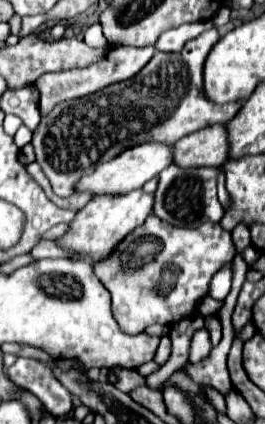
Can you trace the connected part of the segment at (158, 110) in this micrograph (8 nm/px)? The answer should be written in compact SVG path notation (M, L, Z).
M211 28L189 40L181 52L155 52L153 60L129 80L111 84L89 96L59 102L33 132L37 164L51 182L57 196L71 196L73 184L93 172L95 164L113 160L123 150L145 142L175 144L179 138L213 126L227 124L241 108L241 102L213 104L203 94L203 62L217 44L219 32Z

